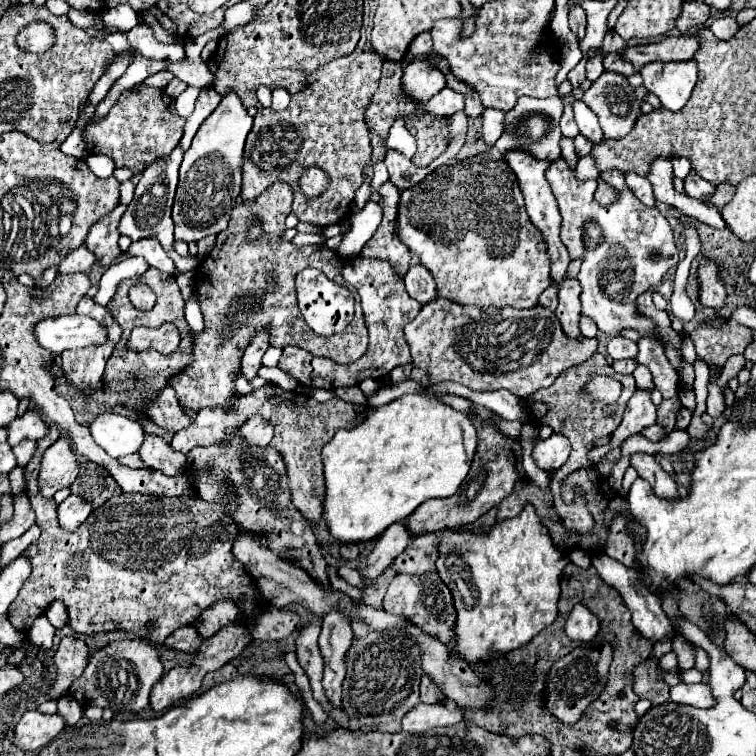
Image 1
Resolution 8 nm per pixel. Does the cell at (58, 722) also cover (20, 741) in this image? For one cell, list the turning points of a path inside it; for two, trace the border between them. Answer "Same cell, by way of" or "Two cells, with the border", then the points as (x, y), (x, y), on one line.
Same cell, by way of (33, 730), (19, 736)

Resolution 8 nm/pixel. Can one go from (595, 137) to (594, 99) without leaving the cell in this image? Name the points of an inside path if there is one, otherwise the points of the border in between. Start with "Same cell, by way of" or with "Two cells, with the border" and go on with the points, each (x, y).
Two cells, with the border (583, 100), (585, 105), (598, 117), (604, 138)

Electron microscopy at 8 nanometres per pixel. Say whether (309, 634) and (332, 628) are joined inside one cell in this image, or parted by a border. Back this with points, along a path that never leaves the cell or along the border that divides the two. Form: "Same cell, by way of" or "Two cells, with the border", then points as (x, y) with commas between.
Two cells, with the border (322, 618), (322, 629), (318, 640), (319, 649), (324, 661), (322, 684), (325, 688), (327, 701), (329, 701), (329, 703), (333, 707), (340, 709)

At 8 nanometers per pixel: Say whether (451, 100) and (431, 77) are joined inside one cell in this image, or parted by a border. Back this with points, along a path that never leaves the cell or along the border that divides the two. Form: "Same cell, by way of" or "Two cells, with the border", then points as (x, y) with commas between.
Two cells, with the border (421, 103), (427, 102), (431, 97), (434, 97), (435, 95), (437, 95), (437, 93), (440, 93), (446, 86)

